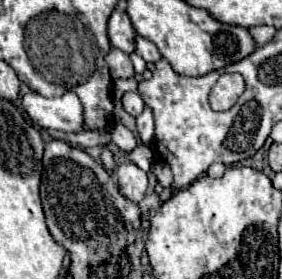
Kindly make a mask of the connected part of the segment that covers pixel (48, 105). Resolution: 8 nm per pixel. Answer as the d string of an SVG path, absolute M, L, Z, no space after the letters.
M30 91L22 97L22 107L38 127L58 129L64 133L84 131L84 109L78 95L72 91L50 99Z

